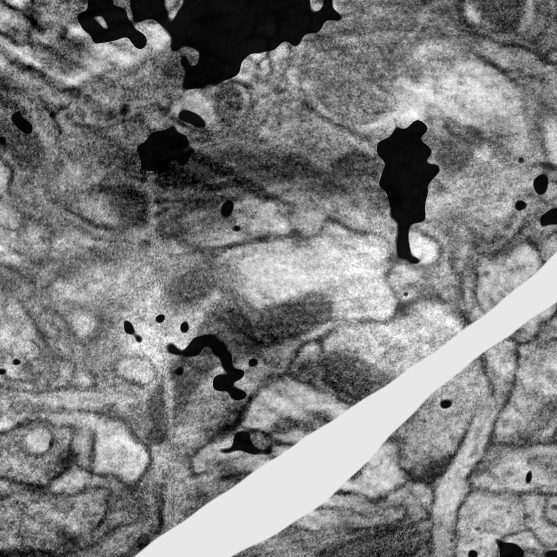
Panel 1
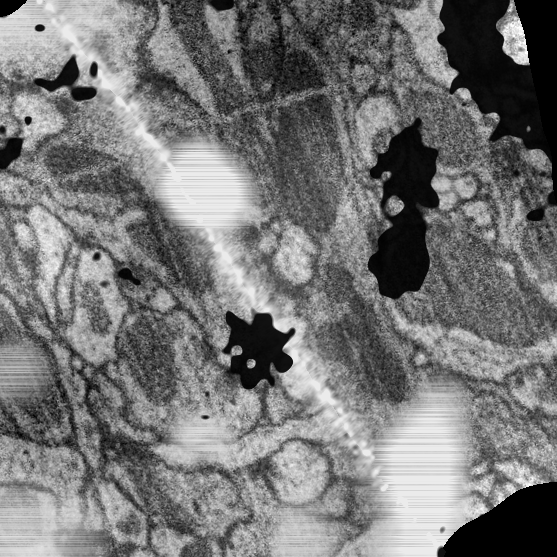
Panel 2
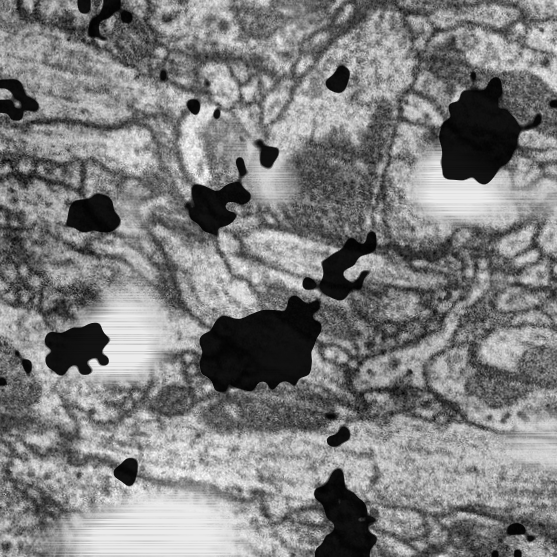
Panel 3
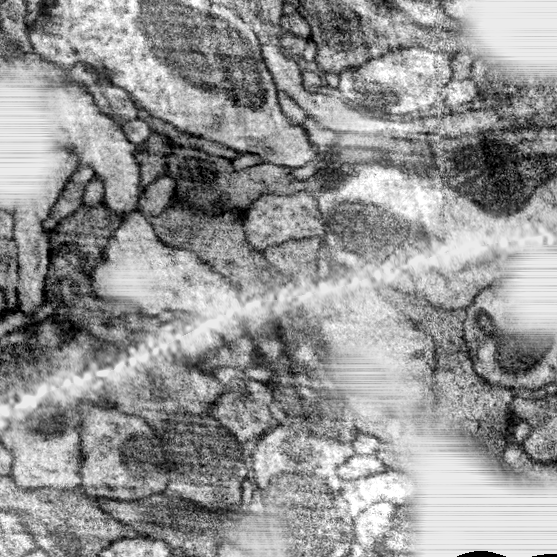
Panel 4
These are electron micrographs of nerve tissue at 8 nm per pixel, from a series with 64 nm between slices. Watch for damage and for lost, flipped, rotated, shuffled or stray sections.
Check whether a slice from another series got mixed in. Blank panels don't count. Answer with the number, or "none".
3

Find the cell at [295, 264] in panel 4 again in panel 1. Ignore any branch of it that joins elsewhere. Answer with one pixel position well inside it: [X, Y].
[261, 214]

